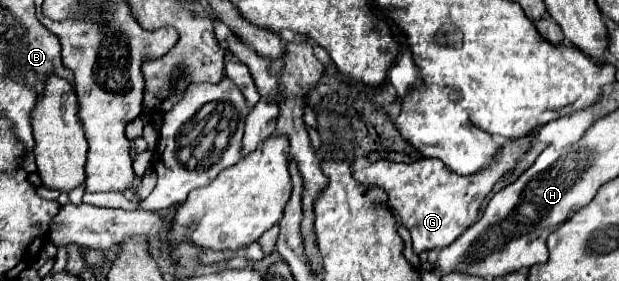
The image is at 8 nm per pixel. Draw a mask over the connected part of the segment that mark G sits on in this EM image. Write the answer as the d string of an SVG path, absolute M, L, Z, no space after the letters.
M531 133L529 137L523 139L521 147L517 147L515 143L505 143L503 145L503 153L499 153L499 161L495 165L491 165L491 169L485 169L483 173L477 173L477 175L457 175L453 173L441 159L419 159L415 163L393 163L393 161L385 161L385 159L379 159L375 163L371 163L369 167L365 169L359 169L359 171L353 171L353 177L359 185L365 185L365 187L379 187L387 193L387 207L395 213L399 213L403 225L411 231L411 239L413 239L413 251L419 255L421 251L439 251L447 245L451 245L465 229L469 229L475 221L477 221L477 215L479 215L479 209L485 201L485 197L491 193L493 185L497 183L497 179L509 171L515 161L525 153L525 149L529 147L529 139L533 137L535 133Z

